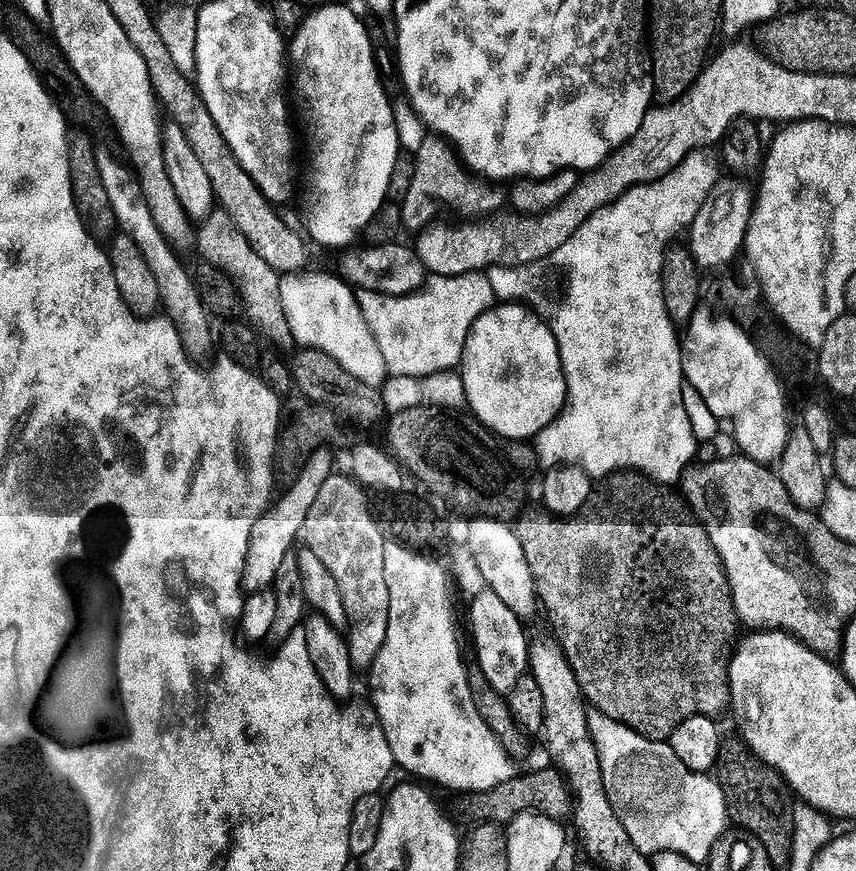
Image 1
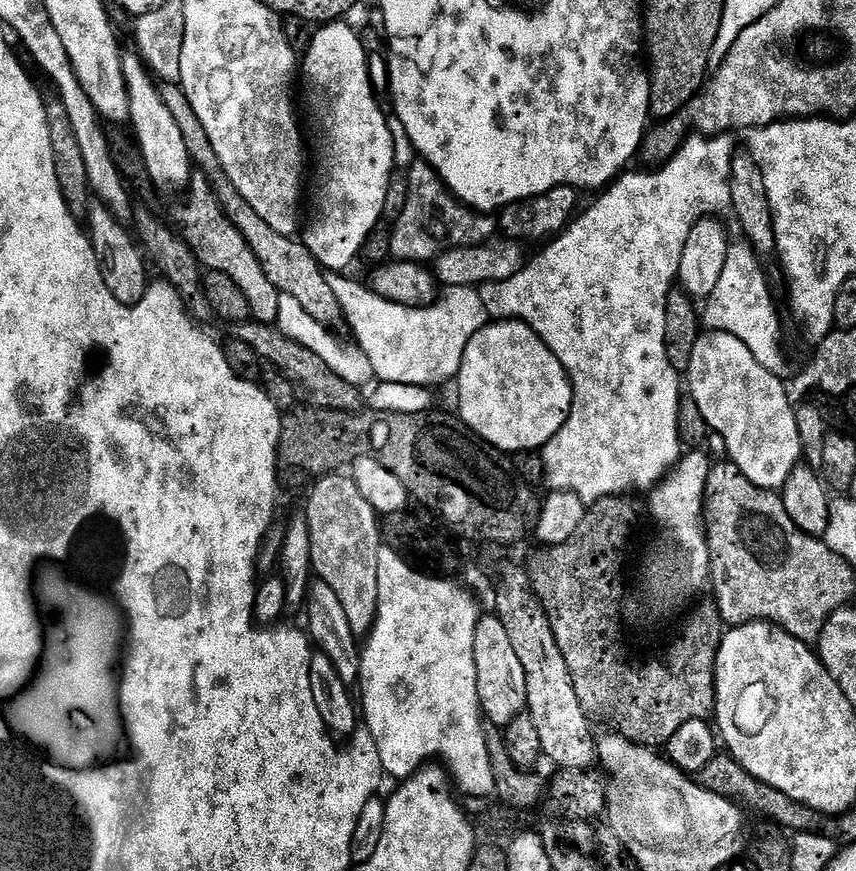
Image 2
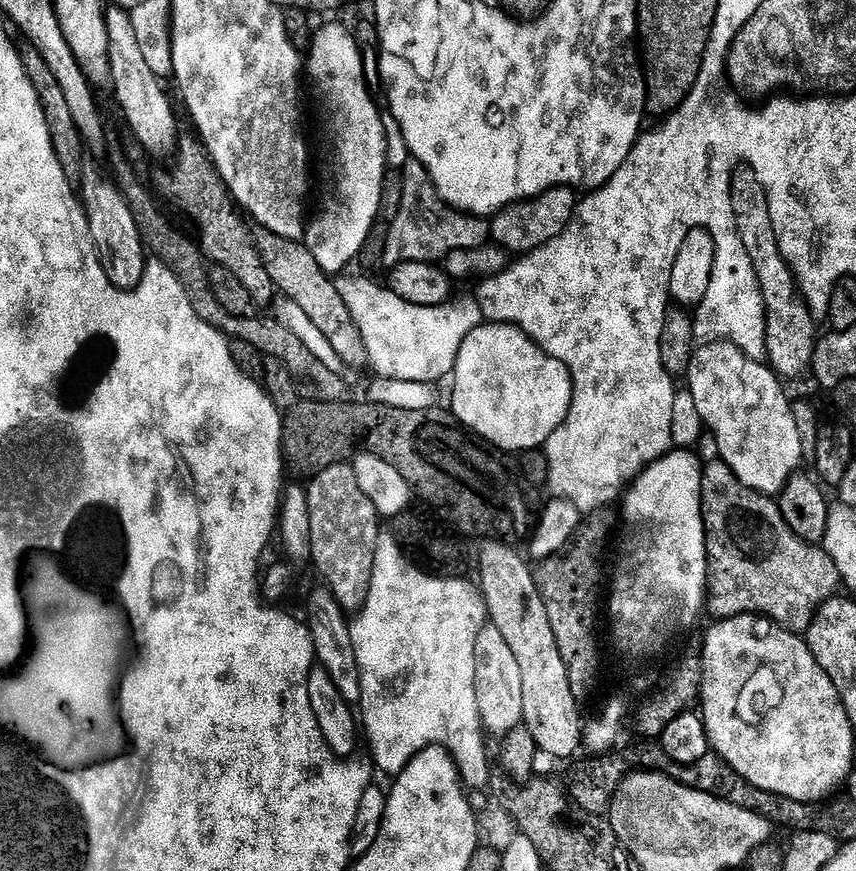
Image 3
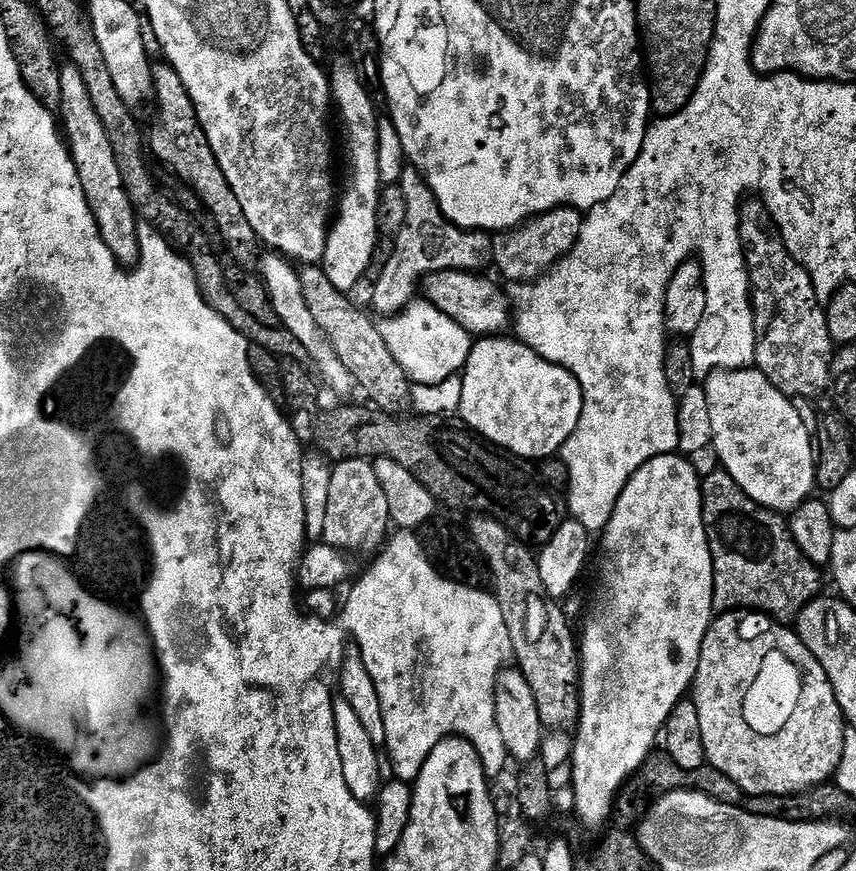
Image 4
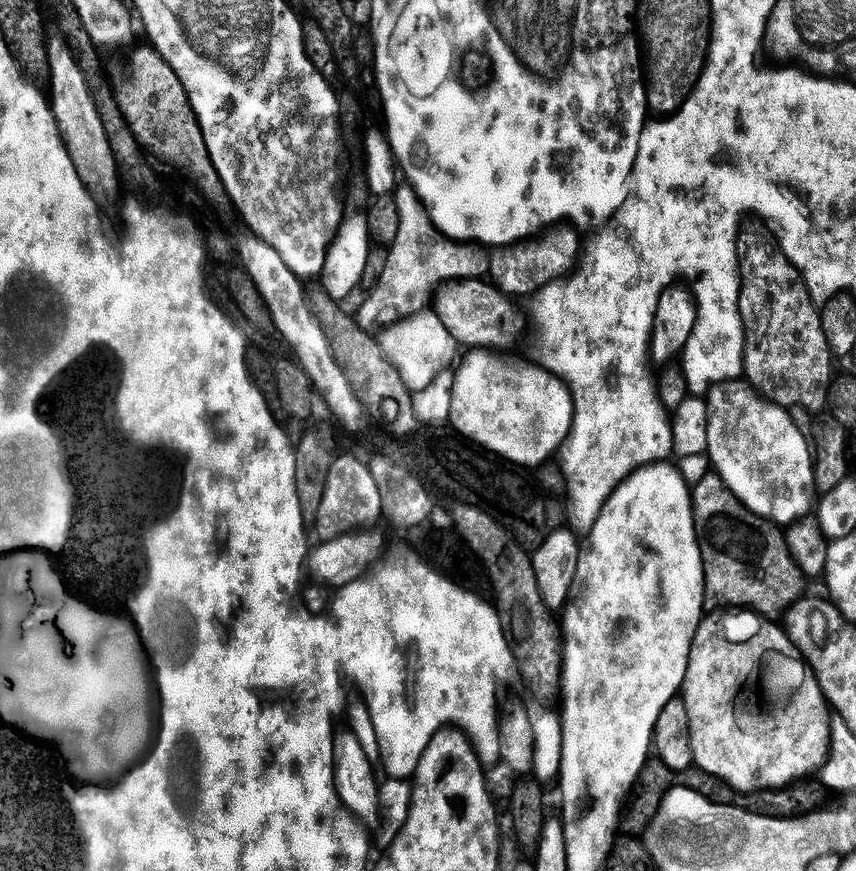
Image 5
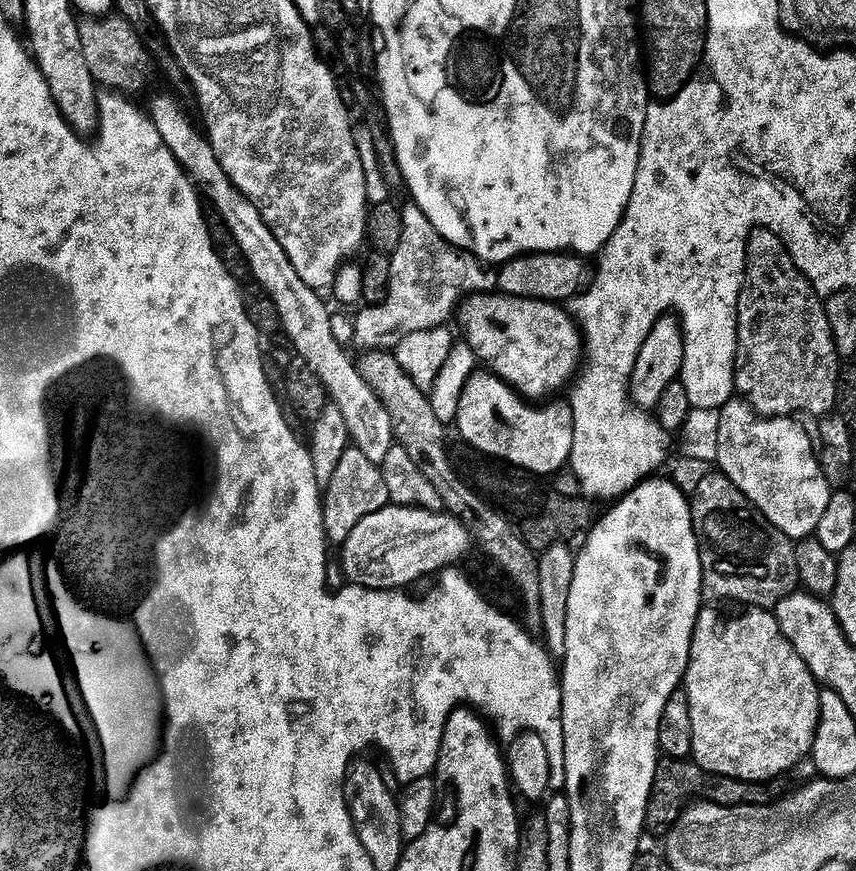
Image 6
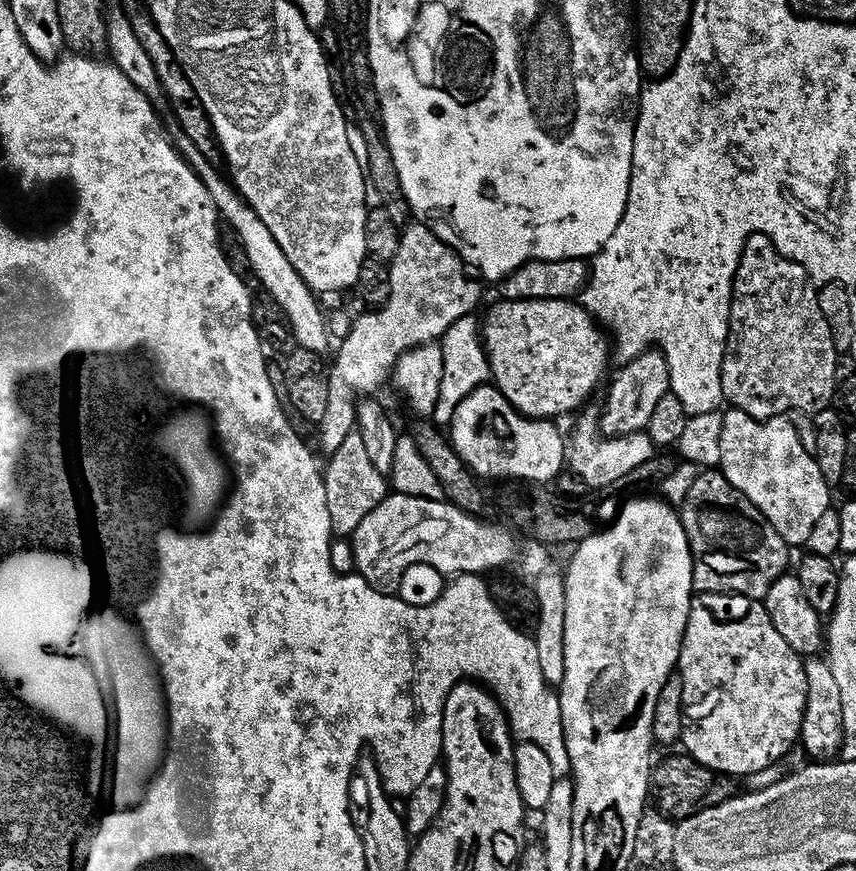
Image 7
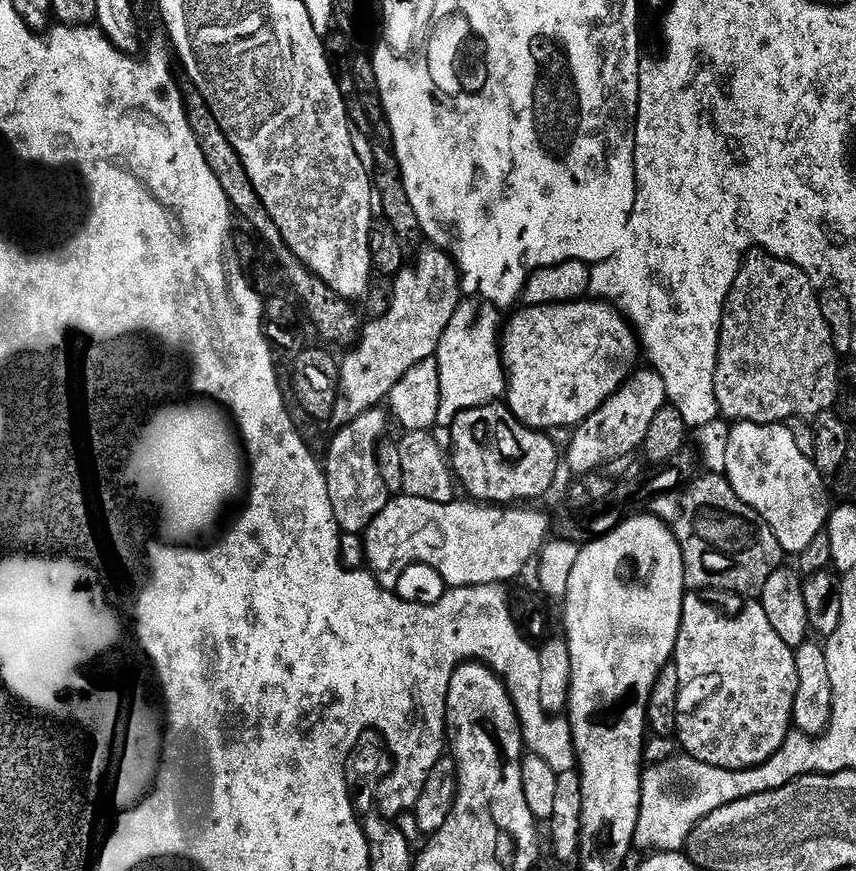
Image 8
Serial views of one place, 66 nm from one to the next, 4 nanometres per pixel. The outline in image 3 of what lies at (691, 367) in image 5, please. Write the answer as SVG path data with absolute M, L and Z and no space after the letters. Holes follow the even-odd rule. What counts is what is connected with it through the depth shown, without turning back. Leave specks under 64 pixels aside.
M720 228L706 229L711 243L716 250L716 261L713 264L709 289L704 301L695 309L695 335L704 342L727 342L732 347L745 352L752 360L763 361L766 356L766 309L764 307L764 291L756 278L756 268L745 248L740 236L720 236Z

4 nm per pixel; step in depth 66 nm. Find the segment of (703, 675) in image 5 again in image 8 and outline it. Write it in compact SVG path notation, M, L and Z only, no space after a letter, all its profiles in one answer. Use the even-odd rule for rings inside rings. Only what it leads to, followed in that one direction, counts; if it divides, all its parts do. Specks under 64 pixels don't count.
M685 595L682 606L682 626L678 630L678 642L676 643L676 655L674 663L678 670L678 718L676 719L675 739L679 747L687 755L693 756L698 762L706 762L715 768L725 768L726 770L744 771L745 768L753 768L762 762L766 762L786 742L788 733L793 731L794 721L792 711L794 710L794 696L798 694L798 670L796 669L796 654L793 648L786 646L782 638L778 638L774 626L770 626L770 621L766 618L766 610L762 610L759 602L748 602L744 609L737 616L723 616L712 604L707 604L703 600L703 595Z

